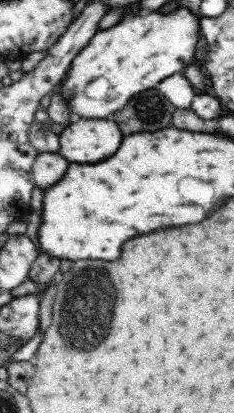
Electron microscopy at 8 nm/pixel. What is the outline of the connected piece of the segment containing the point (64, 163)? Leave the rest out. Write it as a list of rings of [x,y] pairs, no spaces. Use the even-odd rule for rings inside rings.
[[[60,153],[37,154],[33,166],[35,186],[44,191],[58,184],[64,178],[68,166],[69,162]]]

